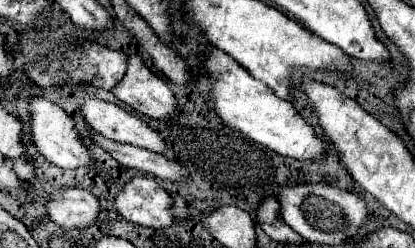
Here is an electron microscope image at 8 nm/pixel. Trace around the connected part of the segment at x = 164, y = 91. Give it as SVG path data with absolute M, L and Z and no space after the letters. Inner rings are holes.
M128 54L128 70L110 92L148 118L168 118L176 108L170 86L160 76L152 74L136 54Z

